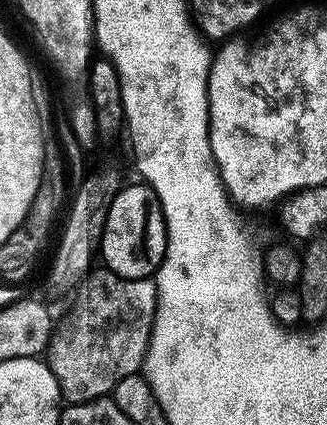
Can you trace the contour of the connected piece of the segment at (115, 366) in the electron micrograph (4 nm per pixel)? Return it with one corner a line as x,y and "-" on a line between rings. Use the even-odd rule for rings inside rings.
97,268
77,286
72,294
73,306
66,311
62,321
54,324
47,344
48,367
61,388
62,398
69,403
93,401
97,397
112,394
113,388
123,379
134,376
145,364
149,334
153,331
153,316
157,310
156,280
147,277
127,279
112,273
110,269

